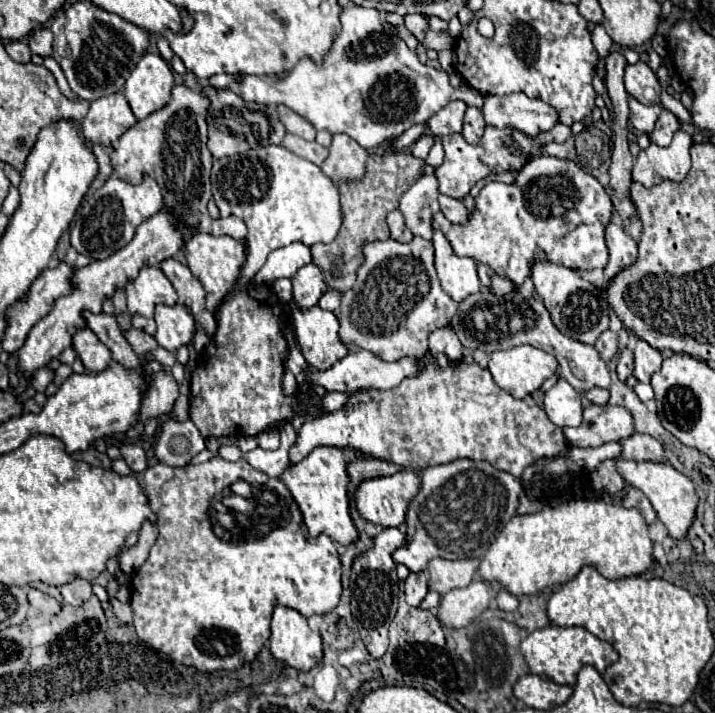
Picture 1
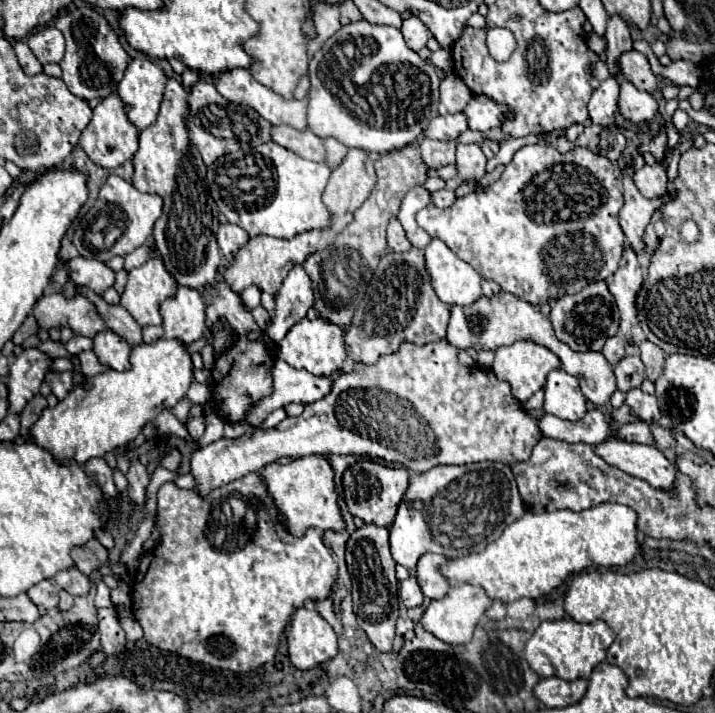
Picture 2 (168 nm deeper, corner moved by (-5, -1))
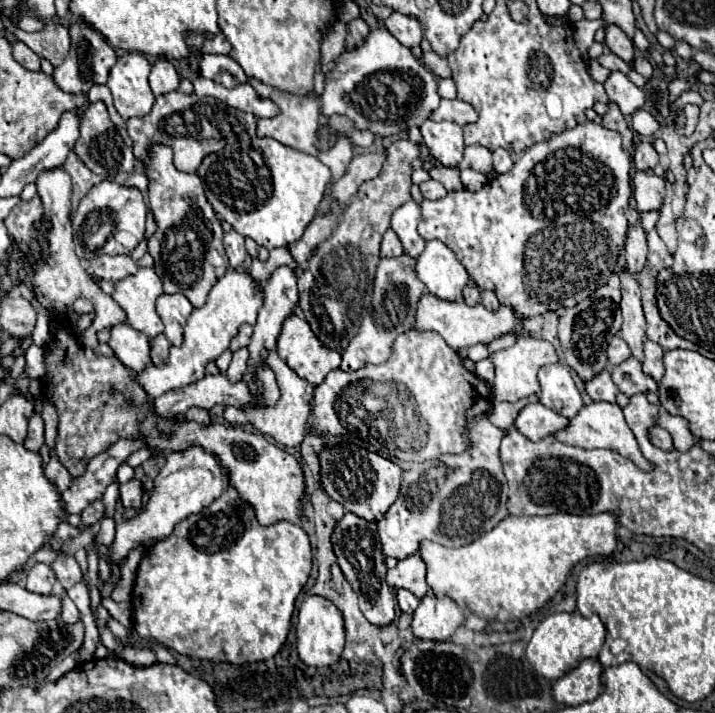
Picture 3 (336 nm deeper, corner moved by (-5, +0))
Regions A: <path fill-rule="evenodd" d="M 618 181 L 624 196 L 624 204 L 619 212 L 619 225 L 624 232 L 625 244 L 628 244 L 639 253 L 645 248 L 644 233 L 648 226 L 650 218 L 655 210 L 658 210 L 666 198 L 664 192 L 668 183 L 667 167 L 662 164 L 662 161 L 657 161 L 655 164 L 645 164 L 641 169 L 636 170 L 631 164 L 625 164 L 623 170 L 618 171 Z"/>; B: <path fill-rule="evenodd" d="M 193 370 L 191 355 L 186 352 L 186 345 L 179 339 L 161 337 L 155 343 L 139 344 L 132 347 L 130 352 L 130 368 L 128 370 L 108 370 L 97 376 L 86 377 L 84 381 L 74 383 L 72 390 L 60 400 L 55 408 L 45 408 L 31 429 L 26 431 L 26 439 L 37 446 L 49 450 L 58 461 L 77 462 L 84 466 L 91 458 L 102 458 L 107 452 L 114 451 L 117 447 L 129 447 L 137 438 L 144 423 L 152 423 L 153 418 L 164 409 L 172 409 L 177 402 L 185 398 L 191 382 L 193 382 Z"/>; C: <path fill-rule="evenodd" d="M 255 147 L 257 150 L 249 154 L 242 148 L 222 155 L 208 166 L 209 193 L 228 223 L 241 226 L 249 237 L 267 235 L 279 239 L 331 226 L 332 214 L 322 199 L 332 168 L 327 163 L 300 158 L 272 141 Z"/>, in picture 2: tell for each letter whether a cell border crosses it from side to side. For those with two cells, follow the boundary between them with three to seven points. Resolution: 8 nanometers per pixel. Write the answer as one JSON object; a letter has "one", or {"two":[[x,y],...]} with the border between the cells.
{"A":{"two":[[636,170],[633,181],[637,189],[646,197],[663,198]]},"B":"one","C":"one"}

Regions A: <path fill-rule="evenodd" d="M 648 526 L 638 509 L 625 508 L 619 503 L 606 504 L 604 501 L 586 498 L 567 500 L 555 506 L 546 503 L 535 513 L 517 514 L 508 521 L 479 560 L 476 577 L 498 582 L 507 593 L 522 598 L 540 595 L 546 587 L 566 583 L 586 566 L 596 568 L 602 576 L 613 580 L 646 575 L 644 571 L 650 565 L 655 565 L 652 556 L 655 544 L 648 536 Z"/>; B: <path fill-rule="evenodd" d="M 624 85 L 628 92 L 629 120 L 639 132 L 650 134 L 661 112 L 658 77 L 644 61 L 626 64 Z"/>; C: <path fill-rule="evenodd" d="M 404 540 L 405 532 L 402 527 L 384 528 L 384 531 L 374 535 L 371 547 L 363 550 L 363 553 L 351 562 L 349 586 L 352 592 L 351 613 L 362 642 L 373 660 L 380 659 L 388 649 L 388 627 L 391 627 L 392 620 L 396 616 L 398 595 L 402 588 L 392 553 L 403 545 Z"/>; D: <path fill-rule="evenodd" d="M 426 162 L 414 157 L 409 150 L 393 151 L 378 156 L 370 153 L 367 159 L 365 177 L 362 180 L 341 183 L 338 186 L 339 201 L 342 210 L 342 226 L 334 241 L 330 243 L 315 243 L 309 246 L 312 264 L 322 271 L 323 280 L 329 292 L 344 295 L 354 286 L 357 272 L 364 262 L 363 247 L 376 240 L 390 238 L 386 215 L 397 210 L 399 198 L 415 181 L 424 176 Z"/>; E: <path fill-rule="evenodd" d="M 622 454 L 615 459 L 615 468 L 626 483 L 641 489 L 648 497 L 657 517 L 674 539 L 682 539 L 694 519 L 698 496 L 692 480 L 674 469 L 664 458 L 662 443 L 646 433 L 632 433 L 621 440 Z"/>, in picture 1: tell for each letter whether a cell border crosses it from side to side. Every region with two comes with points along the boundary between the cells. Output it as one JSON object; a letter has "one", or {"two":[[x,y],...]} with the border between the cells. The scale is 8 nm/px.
{"A":"one","B":{"two":[[628,96],[634,96],[644,104],[657,103],[659,105]]},"C":"one","D":"one","E":{"two":[[619,458],[628,457],[631,460],[639,461],[665,461]]}}

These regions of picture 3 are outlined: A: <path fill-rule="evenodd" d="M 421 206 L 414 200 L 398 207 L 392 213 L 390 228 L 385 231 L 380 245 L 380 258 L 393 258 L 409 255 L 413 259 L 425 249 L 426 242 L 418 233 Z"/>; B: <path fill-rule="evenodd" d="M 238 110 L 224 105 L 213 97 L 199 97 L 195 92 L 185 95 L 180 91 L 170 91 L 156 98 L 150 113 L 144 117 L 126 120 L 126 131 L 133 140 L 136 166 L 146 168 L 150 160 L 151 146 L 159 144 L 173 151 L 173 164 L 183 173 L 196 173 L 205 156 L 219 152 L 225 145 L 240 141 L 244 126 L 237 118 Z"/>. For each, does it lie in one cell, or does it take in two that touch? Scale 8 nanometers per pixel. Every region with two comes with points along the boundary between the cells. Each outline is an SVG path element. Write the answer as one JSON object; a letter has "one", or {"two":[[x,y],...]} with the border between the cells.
{"A":{"two":[[389,228],[396,234],[404,253]]},"B":"one"}

